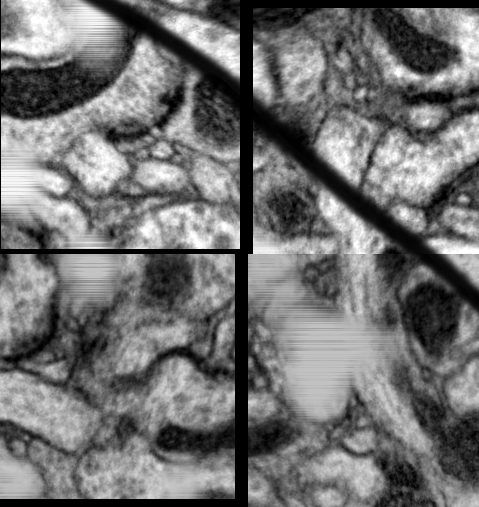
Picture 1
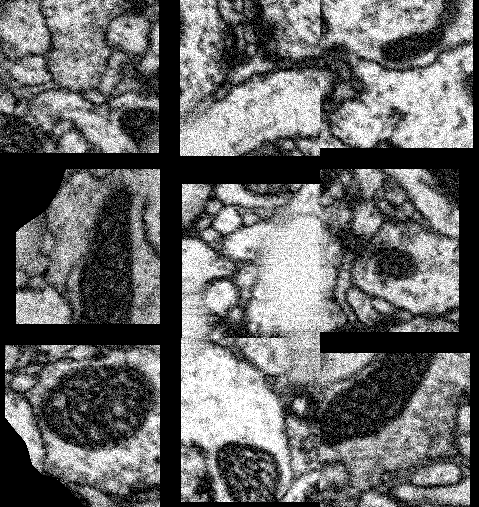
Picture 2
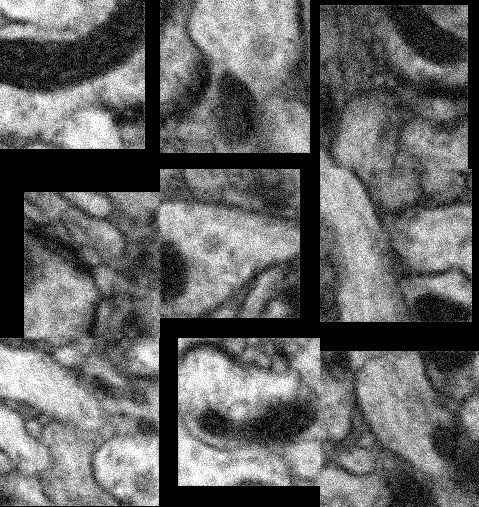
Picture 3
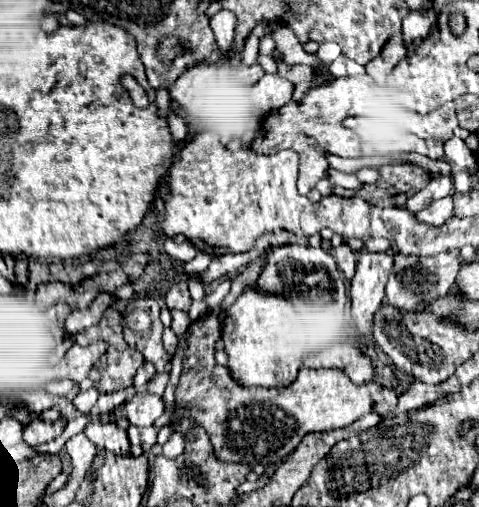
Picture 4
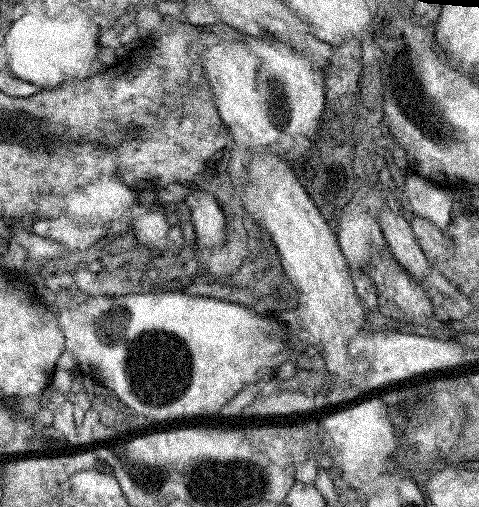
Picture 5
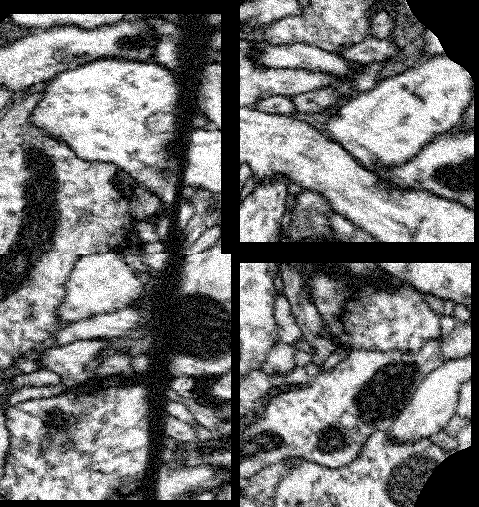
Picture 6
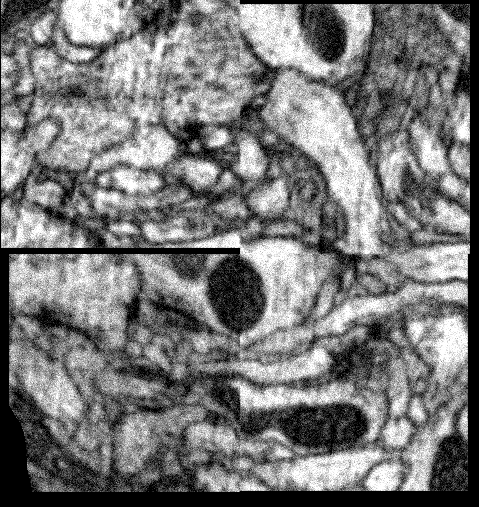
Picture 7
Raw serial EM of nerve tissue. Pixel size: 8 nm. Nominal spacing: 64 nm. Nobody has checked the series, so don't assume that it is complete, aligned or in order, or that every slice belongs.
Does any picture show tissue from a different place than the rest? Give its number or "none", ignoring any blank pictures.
4

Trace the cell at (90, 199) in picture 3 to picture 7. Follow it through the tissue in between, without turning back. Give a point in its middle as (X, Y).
(133, 181)

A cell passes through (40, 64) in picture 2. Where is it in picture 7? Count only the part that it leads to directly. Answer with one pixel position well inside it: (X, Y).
(407, 222)

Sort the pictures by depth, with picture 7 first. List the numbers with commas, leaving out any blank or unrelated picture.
7, 5, 6, 3, 1, 2

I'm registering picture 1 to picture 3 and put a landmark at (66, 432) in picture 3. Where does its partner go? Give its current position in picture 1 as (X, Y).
(49, 447)

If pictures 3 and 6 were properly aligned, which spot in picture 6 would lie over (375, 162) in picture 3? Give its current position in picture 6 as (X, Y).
(269, 76)

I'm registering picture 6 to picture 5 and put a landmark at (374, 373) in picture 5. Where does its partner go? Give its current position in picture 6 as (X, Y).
(354, 157)

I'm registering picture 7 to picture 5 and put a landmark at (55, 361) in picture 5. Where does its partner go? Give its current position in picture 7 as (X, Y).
(136, 295)

